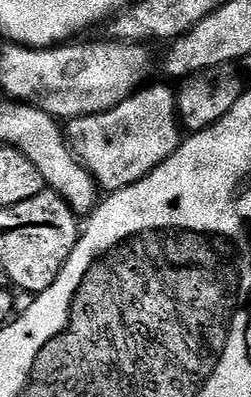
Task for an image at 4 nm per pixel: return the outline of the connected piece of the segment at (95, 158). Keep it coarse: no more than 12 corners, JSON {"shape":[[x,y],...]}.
{"shape":[[138,89],[75,117],[67,137],[102,190],[133,185],[181,146],[178,94]]}

